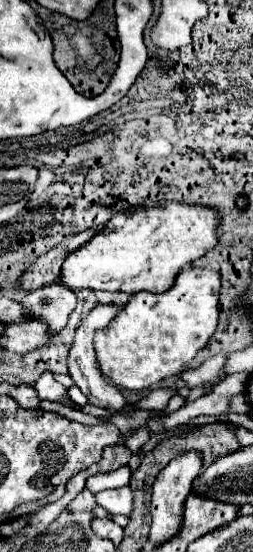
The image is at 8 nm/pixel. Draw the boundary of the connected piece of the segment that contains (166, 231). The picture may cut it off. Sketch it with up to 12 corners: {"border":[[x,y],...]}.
{"border":[[146,201],[60,271],[68,289],[164,293],[220,211]]}

